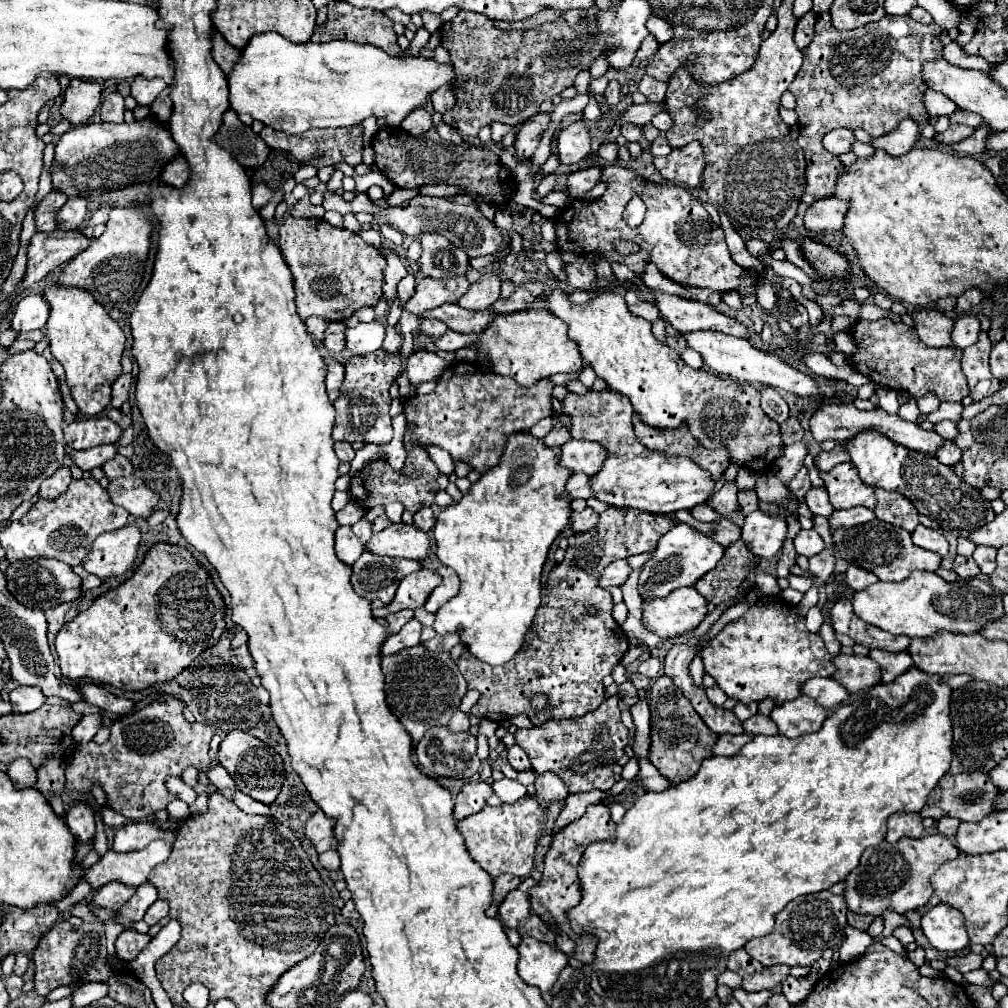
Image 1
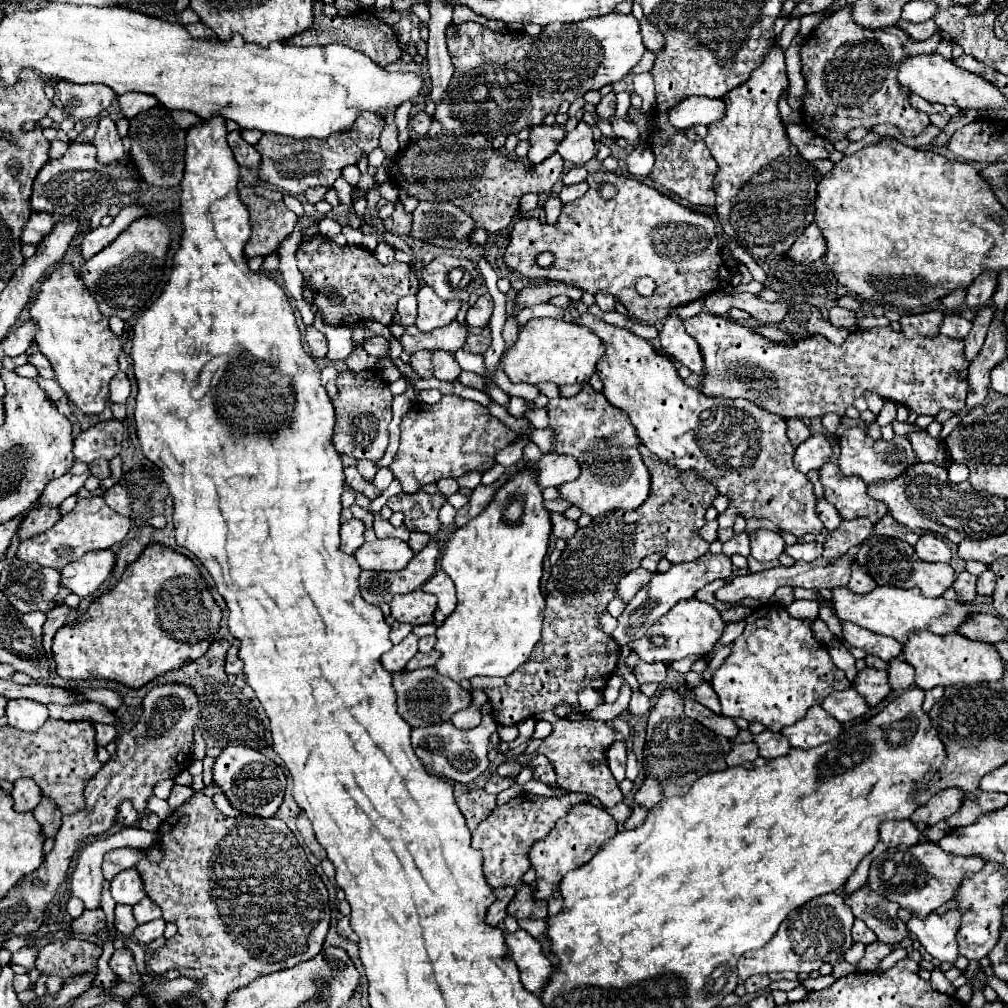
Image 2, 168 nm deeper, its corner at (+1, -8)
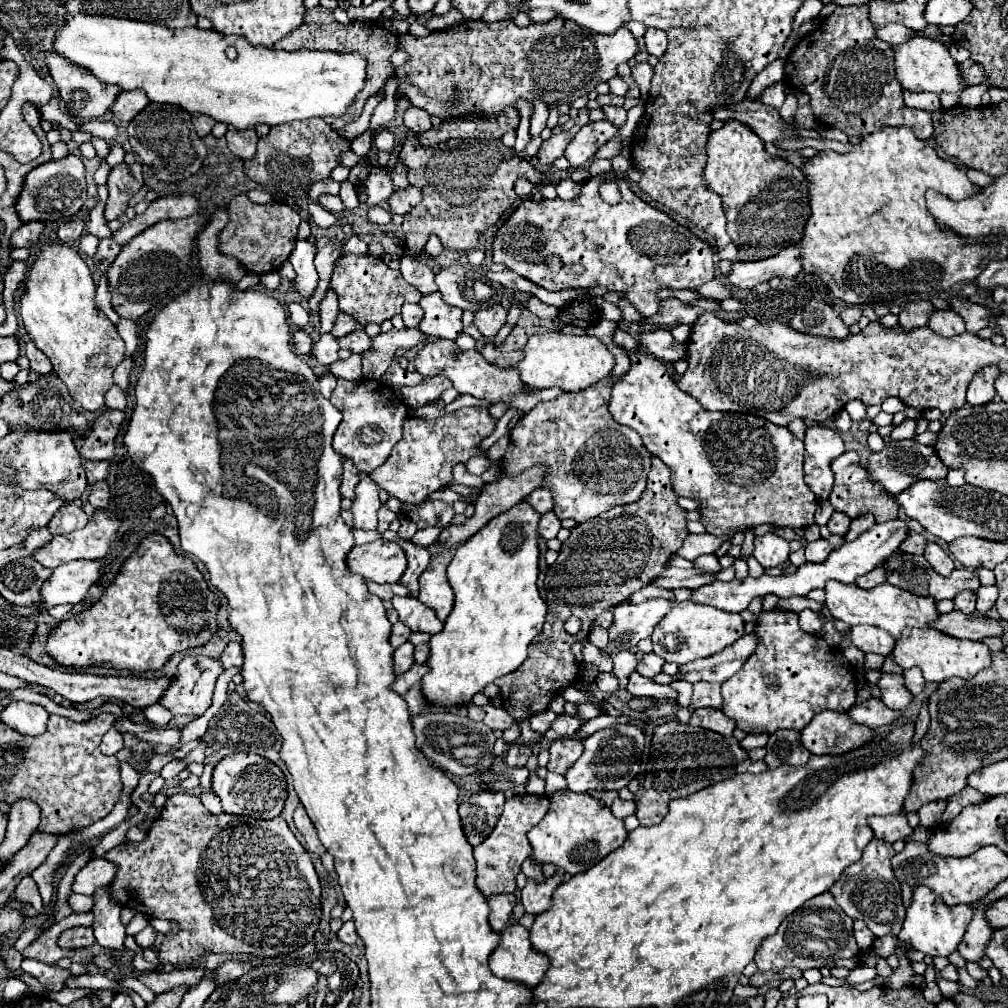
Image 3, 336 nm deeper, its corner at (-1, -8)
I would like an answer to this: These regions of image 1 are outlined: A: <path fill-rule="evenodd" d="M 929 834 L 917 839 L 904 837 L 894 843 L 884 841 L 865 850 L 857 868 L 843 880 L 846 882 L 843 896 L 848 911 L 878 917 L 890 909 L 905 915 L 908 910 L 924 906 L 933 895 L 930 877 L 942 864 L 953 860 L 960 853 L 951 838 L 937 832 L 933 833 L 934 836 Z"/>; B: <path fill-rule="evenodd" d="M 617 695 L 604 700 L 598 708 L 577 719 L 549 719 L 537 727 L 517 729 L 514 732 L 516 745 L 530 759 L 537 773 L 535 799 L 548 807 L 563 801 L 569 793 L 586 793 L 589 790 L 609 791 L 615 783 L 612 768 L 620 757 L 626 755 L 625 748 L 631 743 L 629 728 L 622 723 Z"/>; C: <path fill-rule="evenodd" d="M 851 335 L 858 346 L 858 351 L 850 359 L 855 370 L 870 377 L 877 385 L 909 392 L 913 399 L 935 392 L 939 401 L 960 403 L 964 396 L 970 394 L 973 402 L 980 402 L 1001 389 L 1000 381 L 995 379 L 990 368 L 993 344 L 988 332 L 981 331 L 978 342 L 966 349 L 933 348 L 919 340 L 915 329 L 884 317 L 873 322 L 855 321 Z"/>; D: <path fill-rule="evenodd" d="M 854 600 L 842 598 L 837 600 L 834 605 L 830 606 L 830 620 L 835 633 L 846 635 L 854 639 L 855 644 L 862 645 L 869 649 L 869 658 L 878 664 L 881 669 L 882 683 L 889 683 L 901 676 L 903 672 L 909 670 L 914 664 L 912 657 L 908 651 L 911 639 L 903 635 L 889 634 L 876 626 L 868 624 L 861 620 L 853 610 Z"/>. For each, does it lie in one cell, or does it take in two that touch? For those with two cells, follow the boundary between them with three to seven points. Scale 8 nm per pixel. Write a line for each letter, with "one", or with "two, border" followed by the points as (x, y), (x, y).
A: one
B: two, border (537, 774), (546, 771), (555, 773), (564, 784), (568, 793)
C: two, border (963, 349), (961, 370), (966, 378), (969, 393)
D: two, border (869, 649), (878, 647), (889, 651), (907, 651)

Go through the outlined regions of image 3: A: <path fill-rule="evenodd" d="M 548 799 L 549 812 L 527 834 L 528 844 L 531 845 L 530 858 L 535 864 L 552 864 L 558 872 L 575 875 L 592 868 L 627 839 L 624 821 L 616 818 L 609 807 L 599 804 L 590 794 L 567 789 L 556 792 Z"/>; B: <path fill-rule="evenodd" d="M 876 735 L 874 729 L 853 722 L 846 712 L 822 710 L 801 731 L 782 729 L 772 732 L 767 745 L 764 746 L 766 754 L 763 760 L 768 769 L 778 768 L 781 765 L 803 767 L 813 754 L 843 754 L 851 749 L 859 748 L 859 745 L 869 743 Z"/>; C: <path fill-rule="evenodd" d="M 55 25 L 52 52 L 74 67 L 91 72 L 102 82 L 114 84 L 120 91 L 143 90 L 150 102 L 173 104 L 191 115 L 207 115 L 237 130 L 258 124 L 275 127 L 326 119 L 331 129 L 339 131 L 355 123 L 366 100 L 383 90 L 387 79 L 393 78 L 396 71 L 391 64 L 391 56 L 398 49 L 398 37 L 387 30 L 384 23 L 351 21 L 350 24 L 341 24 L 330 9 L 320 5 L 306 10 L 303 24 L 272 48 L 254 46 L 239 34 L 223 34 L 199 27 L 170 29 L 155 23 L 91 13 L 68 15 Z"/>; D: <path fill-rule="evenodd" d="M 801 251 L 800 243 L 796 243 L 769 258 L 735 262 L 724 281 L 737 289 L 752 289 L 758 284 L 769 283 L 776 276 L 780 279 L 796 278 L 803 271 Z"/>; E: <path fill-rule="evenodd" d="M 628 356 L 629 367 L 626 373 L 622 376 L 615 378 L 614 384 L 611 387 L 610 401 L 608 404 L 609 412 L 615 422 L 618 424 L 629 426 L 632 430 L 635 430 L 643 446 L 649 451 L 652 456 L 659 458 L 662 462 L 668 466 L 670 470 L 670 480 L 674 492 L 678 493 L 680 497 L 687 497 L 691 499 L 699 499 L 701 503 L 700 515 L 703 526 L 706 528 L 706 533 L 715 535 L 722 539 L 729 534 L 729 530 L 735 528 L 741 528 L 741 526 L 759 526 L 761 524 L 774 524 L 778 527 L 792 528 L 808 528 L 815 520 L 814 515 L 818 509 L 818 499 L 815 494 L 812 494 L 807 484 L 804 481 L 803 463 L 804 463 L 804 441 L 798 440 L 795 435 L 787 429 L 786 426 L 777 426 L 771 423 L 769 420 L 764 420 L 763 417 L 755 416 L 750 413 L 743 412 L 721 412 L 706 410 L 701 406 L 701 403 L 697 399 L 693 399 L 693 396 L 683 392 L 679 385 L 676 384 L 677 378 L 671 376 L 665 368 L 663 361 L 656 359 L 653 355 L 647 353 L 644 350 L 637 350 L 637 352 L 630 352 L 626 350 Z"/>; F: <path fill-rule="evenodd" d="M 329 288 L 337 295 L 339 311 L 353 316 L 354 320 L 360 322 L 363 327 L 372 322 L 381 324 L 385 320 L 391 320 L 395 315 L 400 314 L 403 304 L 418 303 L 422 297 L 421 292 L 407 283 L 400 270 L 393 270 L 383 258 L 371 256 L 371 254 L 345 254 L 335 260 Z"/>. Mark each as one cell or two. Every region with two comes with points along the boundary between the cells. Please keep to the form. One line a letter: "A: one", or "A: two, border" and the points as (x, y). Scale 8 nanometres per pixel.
A: one
B: two, border (799, 731), (800, 743), (811, 754)
C: two, border (272, 48), (358, 51), (365, 58), (366, 79), (357, 97), (340, 118), (326, 119)
D: one
E: one
F: one

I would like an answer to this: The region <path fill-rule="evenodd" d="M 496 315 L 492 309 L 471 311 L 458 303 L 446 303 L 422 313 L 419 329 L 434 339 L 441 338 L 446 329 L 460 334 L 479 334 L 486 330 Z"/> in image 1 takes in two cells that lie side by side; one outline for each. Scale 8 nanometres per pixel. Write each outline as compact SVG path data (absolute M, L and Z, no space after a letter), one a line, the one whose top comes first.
M446 303L433 310L422 313L423 319L440 319L447 329L460 334L479 334L486 330L497 313L492 309L471 311L462 308L458 303Z
M419 319L419 329L425 333L434 336L434 339L441 338L446 332L446 323L440 319Z

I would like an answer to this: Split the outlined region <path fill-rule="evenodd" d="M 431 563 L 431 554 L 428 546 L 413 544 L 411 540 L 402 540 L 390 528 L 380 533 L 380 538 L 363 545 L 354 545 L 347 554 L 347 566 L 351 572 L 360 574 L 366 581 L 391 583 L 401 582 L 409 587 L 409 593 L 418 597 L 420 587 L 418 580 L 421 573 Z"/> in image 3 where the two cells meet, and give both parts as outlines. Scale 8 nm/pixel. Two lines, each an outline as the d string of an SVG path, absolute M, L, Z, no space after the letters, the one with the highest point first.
M390 528L381 532L380 537L385 540L395 541L404 549L408 565L403 576L401 576L401 579L398 580L398 582L409 587L410 595L418 597L420 591L418 580L421 573L423 573L429 566L429 563L431 563L429 547L413 544L411 540L402 540L394 531L391 531Z
M380 537L374 542L354 545L347 554L347 566L366 581L398 582L407 568L404 549L395 541Z

